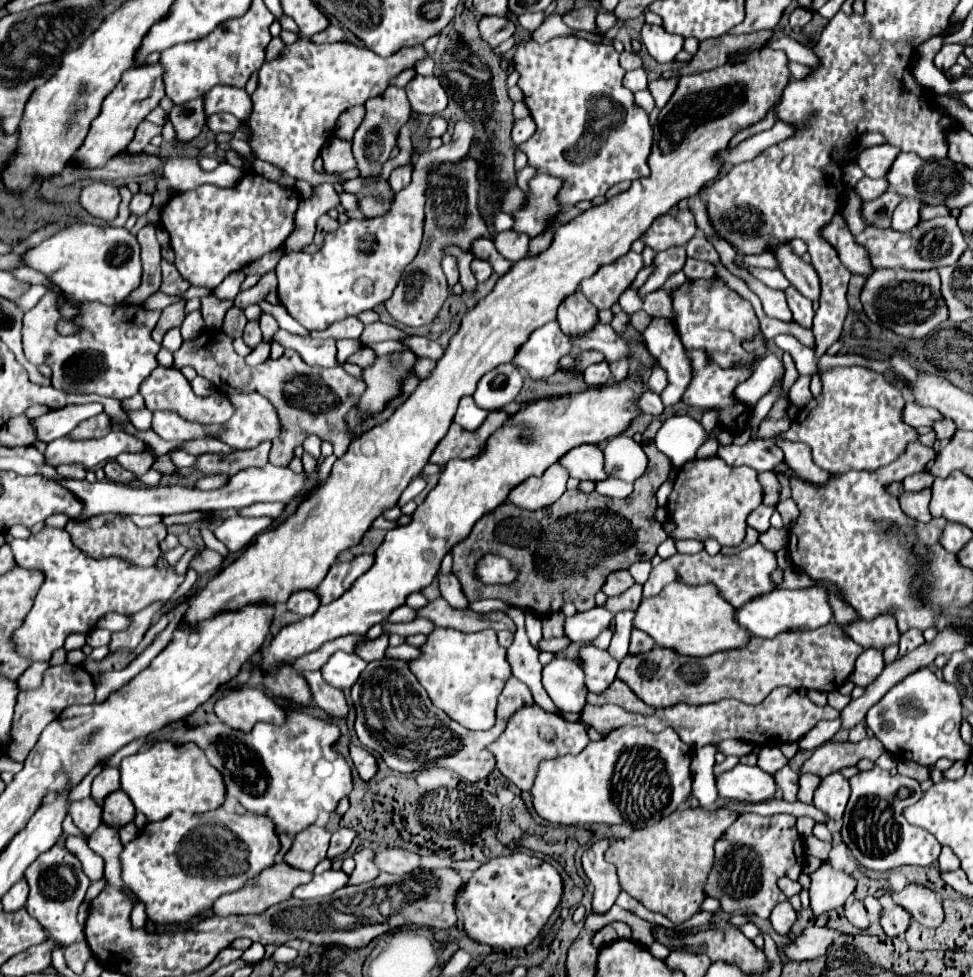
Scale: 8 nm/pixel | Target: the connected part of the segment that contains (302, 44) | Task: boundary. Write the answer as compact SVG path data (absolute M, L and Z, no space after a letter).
M301 38L287 46L281 58L261 66L259 84L251 96L253 112L241 122L241 128L237 130L237 136L233 134L233 138L247 142L255 158L275 164L296 180L305 180L315 186L321 183L343 184L341 180L344 179L336 174L320 174L313 170L313 160L327 138L331 138L339 114L379 96L389 88L393 78L407 68L415 68L415 64L423 58L427 58L423 44L401 48L389 58L383 58L369 48L349 42L313 44L309 38Z

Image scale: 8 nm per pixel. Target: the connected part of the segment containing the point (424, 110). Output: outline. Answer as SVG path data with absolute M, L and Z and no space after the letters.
M415 76L405 90L413 112L421 116L435 116L447 108L447 90L435 76Z

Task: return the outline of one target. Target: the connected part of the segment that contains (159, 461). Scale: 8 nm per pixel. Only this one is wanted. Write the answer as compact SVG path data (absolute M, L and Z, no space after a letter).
M173 448L171 452L167 452L167 454L163 454L163 456L157 456L157 458L155 458L155 464L153 464L153 470L157 470L157 472L163 474L163 476L175 476L175 474L177 474L177 466L173 464L171 454L177 452L177 450L181 450L181 448Z

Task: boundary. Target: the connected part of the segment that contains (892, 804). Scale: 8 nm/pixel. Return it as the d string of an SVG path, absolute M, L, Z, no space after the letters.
M875 766L873 770L857 772L853 778L849 778L849 784L851 798L843 814L841 838L859 864L873 872L889 872L905 864L929 866L937 862L941 844L927 830L911 826L903 816L903 808L915 804L923 796L917 780L901 774L893 776Z

